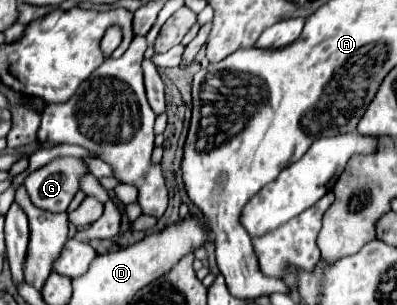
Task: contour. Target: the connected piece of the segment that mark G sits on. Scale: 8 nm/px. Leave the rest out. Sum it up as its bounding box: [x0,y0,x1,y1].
[23,159,87,213]

